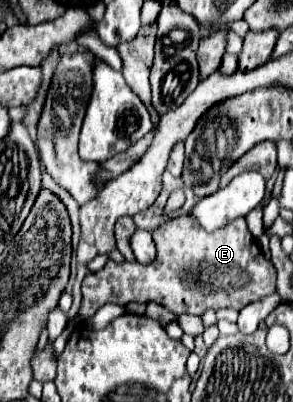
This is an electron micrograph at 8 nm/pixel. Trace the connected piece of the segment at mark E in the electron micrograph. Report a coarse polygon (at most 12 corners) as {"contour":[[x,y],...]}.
{"contour":[[190,215],[154,229],[154,263],[108,261],[82,283],[104,303],[174,315],[276,293],[244,217],[206,233]]}

